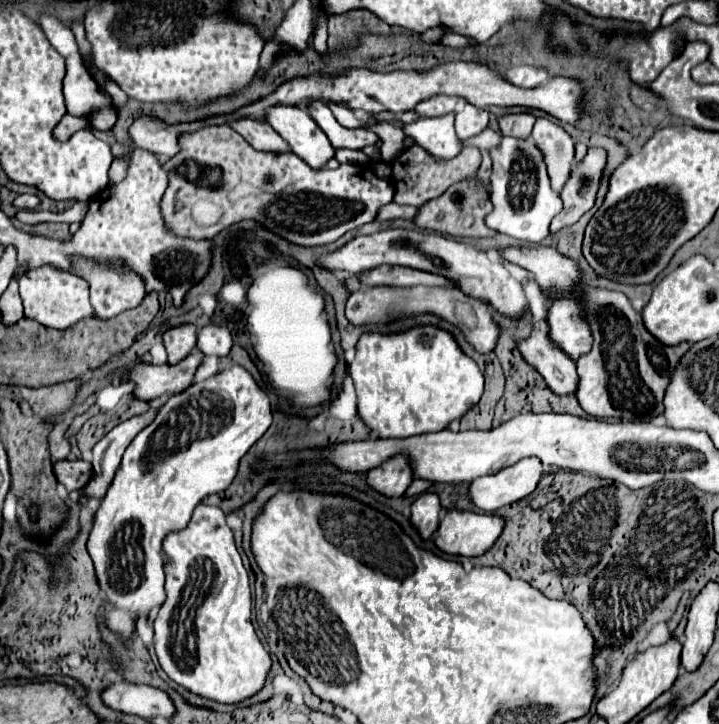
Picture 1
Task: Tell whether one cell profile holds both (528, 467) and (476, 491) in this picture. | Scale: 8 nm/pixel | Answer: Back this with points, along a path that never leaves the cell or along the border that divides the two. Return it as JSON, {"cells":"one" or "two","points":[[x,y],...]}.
{"cells":"one","points":[[511,489]]}

